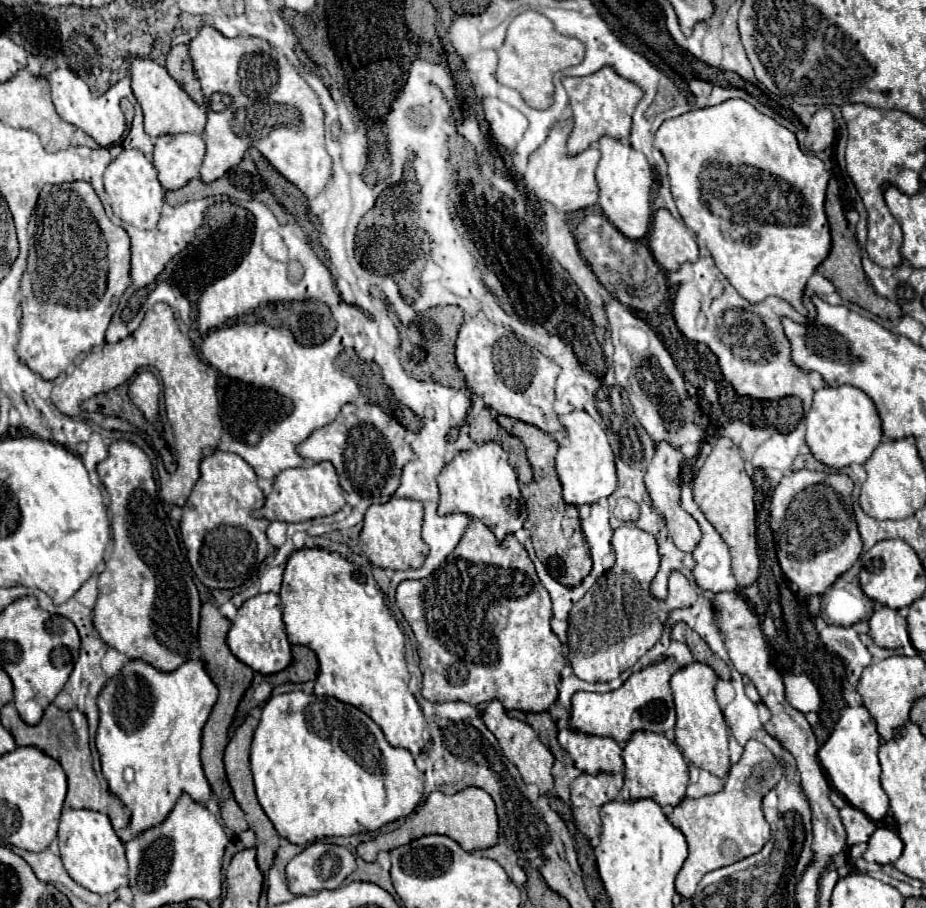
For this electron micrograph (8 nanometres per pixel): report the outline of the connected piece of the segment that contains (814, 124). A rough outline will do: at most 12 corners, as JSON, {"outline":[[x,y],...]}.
{"outline":[[829,108],[813,114],[805,148],[825,150],[835,140],[835,118]]}

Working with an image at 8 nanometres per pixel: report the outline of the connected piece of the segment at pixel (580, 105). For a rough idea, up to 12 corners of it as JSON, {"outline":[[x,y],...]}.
{"outline":[[613,68],[563,78],[569,154],[601,136],[627,140],[643,96]]}

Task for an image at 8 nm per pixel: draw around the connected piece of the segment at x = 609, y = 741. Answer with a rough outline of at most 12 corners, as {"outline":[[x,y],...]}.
{"outline":[[563,728],[559,744],[581,772],[623,770],[613,738]]}

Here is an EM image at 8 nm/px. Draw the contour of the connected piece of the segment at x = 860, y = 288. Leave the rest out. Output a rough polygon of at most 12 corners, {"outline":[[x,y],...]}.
{"outline":[[829,182],[825,212],[831,254],[817,268],[849,300],[887,320],[903,316],[867,282],[847,226],[839,186]]}

